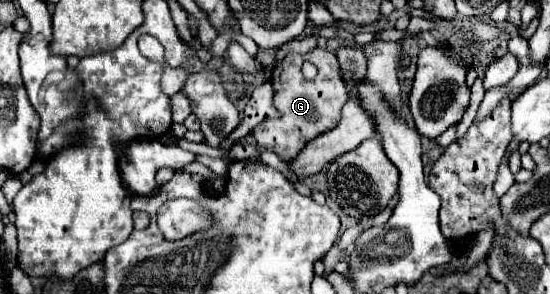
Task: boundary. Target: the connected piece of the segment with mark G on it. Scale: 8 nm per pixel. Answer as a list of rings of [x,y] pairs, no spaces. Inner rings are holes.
[[[314,48],[308,54],[288,54],[272,70],[272,86],[274,86],[274,106],[278,108],[280,118],[260,122],[252,130],[252,134],[260,146],[276,152],[280,160],[292,162],[310,140],[332,130],[338,124],[342,104],[348,100],[348,88],[346,82],[342,80],[336,54],[320,48]],[[304,62],[312,62],[318,68],[318,76],[314,80],[304,80],[300,70]]]

